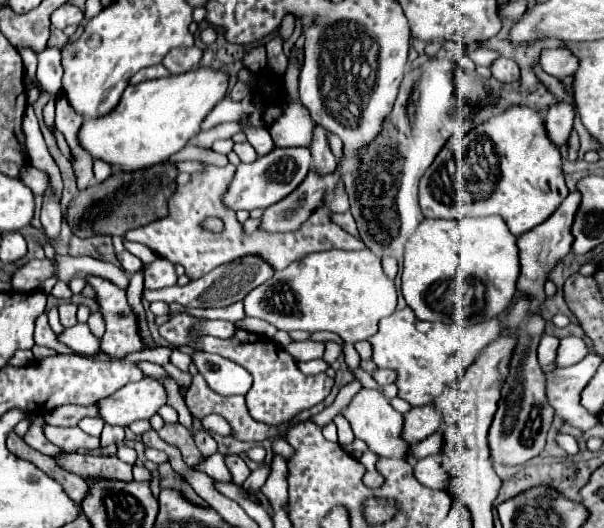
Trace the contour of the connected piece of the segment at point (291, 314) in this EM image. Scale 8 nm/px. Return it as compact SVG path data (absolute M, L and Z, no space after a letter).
M367 248L359 252L325 250L313 252L275 272L265 284L245 296L243 306L245 316L261 318L283 332L329 330L339 334L345 340L345 362L349 370L355 370L359 366L359 354L353 350L353 344L373 336L379 320L393 314L397 290L383 272L381 260Z

